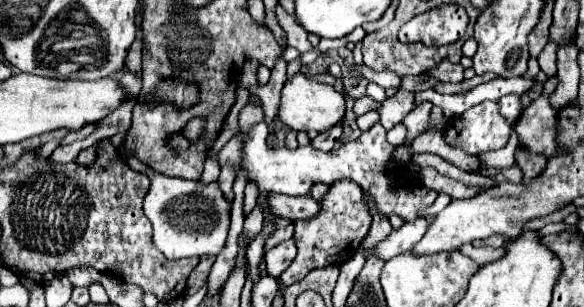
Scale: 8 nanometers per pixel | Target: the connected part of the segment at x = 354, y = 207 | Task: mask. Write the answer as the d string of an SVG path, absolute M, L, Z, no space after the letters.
M334 181L330 185L328 195L322 199L322 209L312 221L296 221L294 223L294 237L298 255L292 261L292 265L280 275L282 285L292 285L300 281L304 275L308 275L312 269L324 267L324 265L342 265L346 263L362 245L364 237L370 231L372 215L368 211L368 199L364 197L364 191L354 181Z

